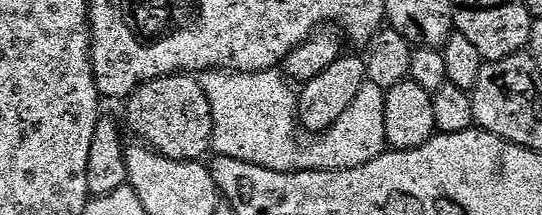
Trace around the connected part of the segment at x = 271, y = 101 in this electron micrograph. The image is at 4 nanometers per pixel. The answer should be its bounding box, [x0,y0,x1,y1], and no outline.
[199,70,388,172]

